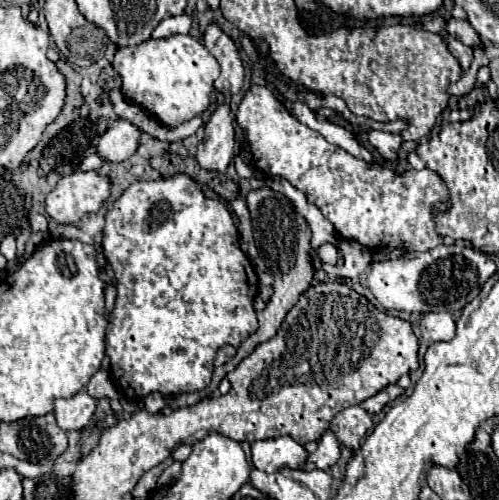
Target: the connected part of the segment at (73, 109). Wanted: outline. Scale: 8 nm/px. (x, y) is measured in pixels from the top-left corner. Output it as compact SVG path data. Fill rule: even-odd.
M63 57L59 59L57 67L59 67L59 71L65 75L65 79L67 79L67 99L65 99L65 107L63 107L63 111L59 113L59 117L45 129L41 143L27 155L27 161L31 161L31 159L39 159L43 147L47 145L47 141L49 141L51 137L55 137L61 129L65 129L69 123L73 123L73 121L79 117L79 109L81 109L81 105L83 105L83 95L81 95L81 75L79 75L73 67L69 67L67 61L65 61Z

